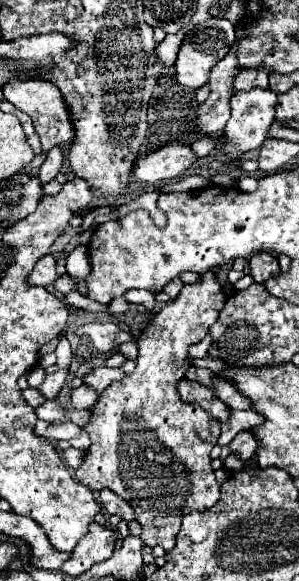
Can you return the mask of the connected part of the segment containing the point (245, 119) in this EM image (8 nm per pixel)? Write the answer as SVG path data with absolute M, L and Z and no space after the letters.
M251 89L231 97L231 119L225 127L225 155L231 163L239 163L241 155L247 151L255 151L267 137L269 125L275 121L275 105L277 95L269 89Z

